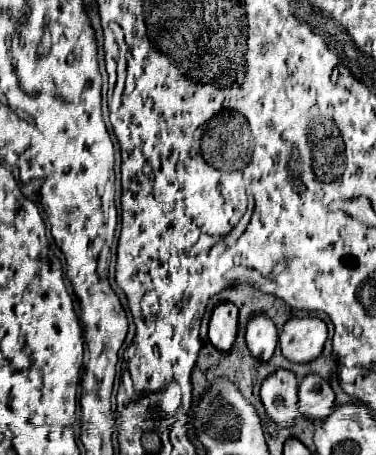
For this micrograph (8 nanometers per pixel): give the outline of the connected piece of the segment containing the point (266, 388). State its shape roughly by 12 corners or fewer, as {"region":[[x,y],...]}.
{"region":[[292,371],[270,373],[260,389],[266,413],[280,427],[298,417]]}

